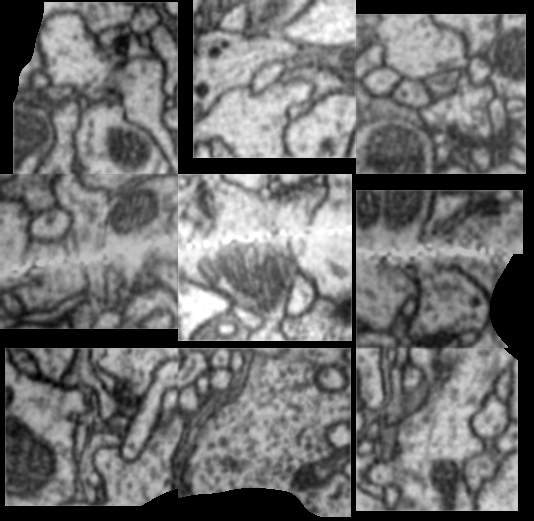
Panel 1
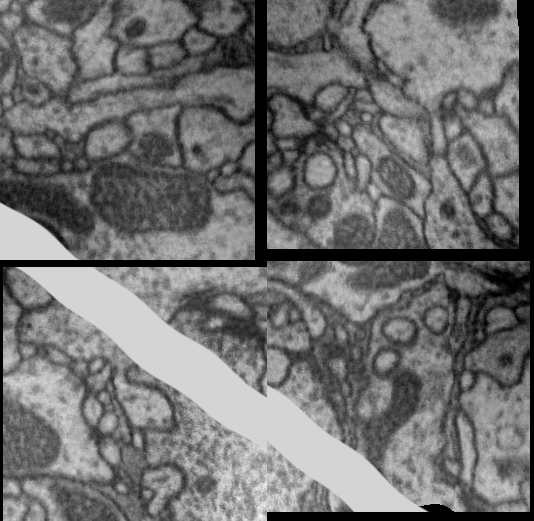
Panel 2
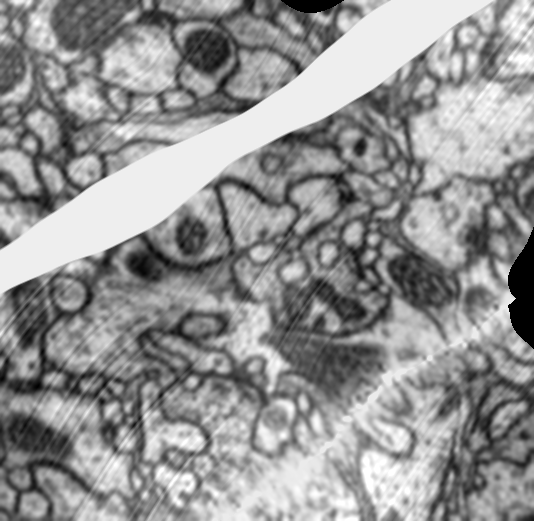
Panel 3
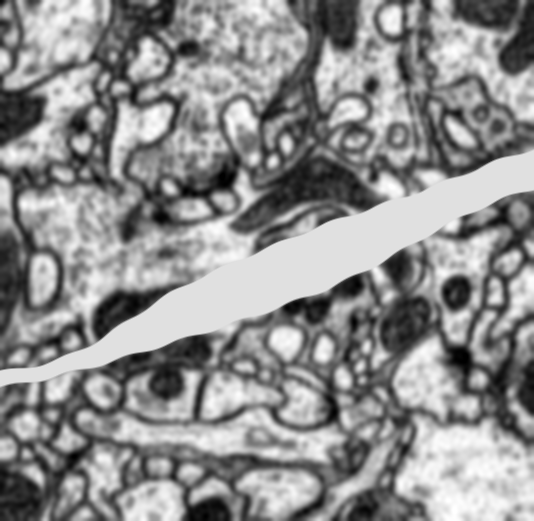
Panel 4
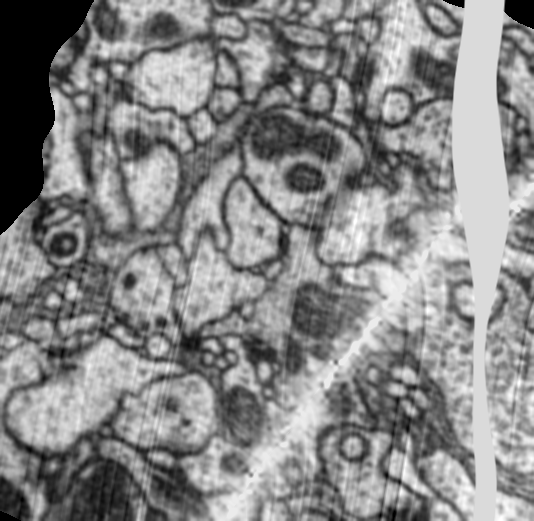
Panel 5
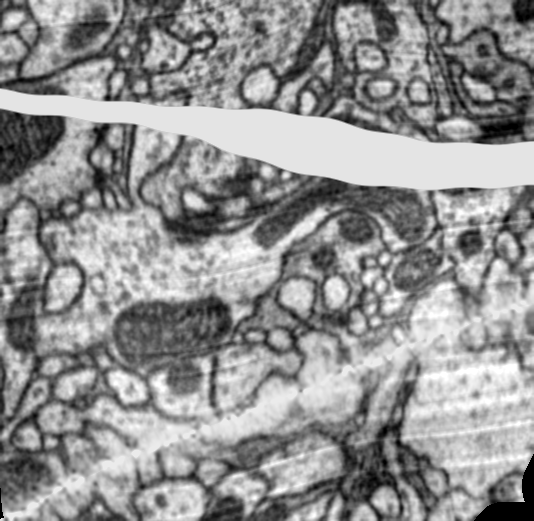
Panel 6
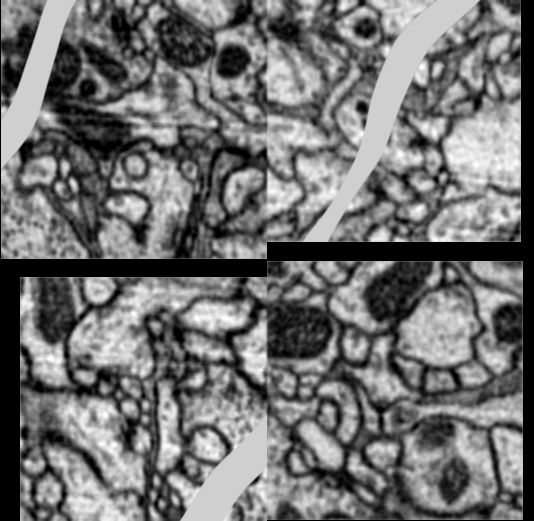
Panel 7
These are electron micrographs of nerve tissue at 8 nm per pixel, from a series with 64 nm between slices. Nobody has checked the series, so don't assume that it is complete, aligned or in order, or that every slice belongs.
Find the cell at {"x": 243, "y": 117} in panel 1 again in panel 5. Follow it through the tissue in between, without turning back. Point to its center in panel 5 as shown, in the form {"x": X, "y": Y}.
{"x": 214, "y": 290}

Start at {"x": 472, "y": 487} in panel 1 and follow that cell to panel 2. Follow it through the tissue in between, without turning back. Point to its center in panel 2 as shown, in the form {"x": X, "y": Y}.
{"x": 35, "y": 520}

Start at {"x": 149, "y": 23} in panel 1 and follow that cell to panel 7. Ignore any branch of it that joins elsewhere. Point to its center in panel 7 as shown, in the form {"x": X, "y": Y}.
{"x": 472, "y": 68}

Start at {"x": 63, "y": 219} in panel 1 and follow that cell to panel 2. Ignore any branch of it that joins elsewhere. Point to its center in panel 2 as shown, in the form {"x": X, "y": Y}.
{"x": 481, "y": 201}

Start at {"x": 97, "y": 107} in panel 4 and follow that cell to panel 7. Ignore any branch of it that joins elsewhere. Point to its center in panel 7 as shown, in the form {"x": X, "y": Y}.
{"x": 141, "y": 439}

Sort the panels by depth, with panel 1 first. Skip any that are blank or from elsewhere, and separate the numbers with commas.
1, 5, 7, 3, 4, 6, 2

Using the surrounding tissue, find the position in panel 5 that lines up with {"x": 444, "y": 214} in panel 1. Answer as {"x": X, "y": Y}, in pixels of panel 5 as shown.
{"x": 353, "y": 113}

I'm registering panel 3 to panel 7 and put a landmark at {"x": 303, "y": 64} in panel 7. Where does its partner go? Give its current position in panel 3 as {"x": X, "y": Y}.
{"x": 272, "y": 61}

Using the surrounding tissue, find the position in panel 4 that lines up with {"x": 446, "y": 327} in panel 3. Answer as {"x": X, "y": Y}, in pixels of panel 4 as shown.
{"x": 424, "y": 275}

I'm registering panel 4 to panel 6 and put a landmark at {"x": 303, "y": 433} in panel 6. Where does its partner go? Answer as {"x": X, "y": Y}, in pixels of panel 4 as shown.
{"x": 295, "y": 466}

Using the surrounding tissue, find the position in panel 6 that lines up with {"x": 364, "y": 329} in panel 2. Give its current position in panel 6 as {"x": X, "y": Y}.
{"x": 352, "y": 91}

